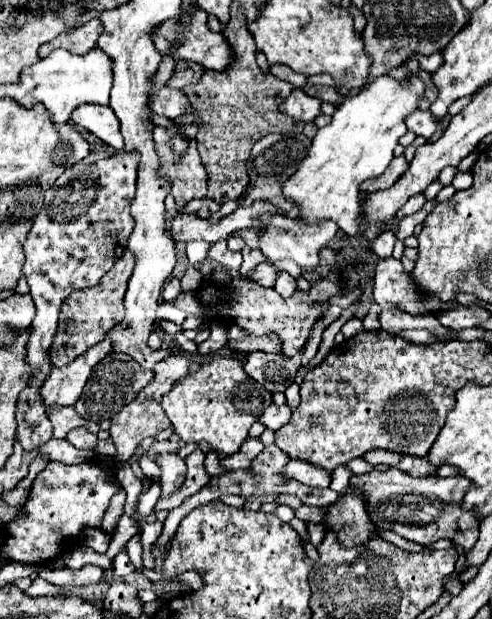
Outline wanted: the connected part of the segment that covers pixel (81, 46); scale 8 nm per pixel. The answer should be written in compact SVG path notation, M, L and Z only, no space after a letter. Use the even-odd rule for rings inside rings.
M94 18L94 20L86 22L82 28L76 28L72 32L68 32L68 34L60 34L56 40L44 44L38 50L38 54L40 54L40 58L44 58L56 48L64 48L64 50L68 50L72 54L86 54L86 52L90 52L96 46L96 40L100 38L102 30L104 28L102 28L100 20Z

